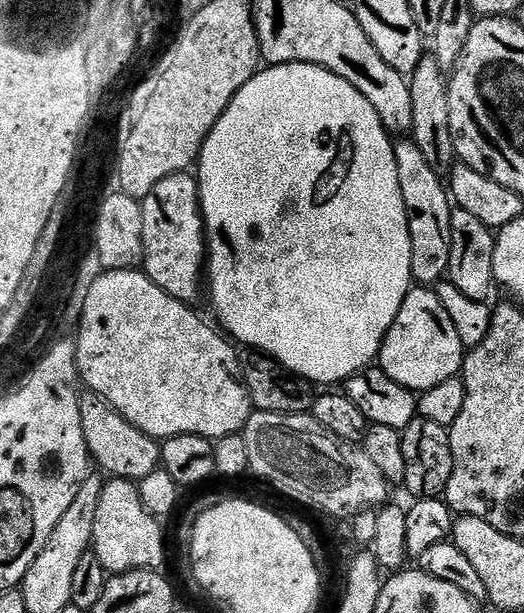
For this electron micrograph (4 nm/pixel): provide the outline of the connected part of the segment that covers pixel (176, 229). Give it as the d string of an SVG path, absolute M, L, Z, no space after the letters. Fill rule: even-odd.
M177 172L174 176L156 182L152 190L140 202L144 222L144 271L149 280L156 282L160 290L172 294L172 298L194 302L198 291L204 288L204 265L206 262L206 230L202 227L202 207L198 197L198 182L193 175Z

